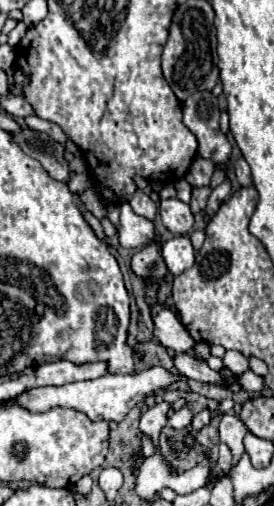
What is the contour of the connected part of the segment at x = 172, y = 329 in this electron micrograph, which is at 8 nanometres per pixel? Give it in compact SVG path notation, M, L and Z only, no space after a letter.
M170 309L160 311L160 321L156 321L154 333L156 339L172 353L186 353L194 345L194 339L188 335L186 327L178 321L174 313L170 313Z

